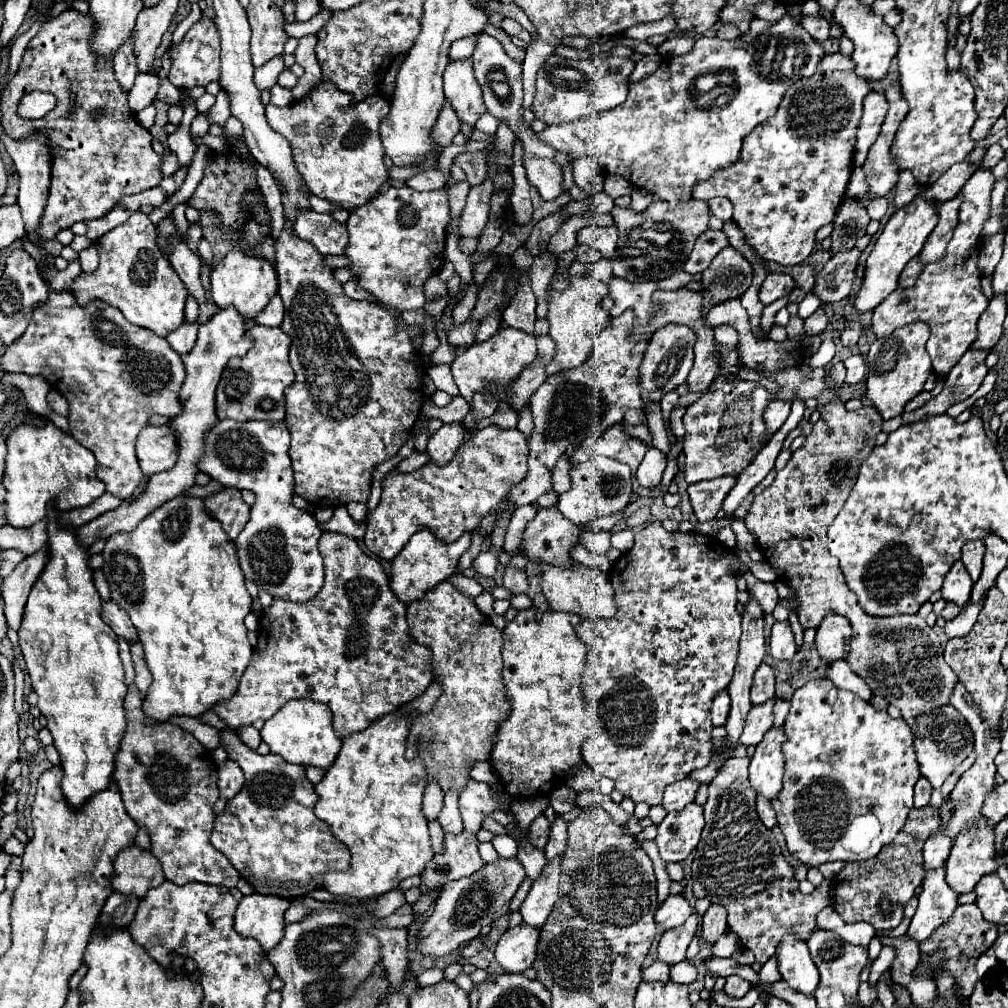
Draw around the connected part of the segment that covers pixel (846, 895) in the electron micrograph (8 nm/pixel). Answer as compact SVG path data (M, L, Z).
M926 806L912 810L912 820L898 832L890 846L884 846L880 854L866 862L844 864L842 872L834 878L834 910L844 922L864 920L876 930L894 930L902 916L906 902L914 896L914 890L922 884L924 862L922 846L930 834L938 828L938 810Z

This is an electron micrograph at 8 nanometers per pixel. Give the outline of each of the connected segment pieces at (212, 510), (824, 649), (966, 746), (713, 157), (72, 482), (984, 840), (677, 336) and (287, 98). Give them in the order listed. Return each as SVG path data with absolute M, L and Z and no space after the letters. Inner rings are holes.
M224 486L218 494L204 498L204 510L222 524L228 540L234 540L246 526L250 518L250 506L240 496L238 488Z
M828 614L816 630L816 648L826 662L844 660L852 638L850 622L840 614Z
M946 706L942 710L936 710L934 714L928 714L926 718L918 718L918 734L914 740L914 748L922 776L928 778L934 788L942 788L944 780L974 750L974 734L966 718L954 706Z
M792 30L790 38L800 38L800 46L790 46L786 50L782 46L784 42L778 40L780 50L774 50L774 48L770 48L770 42L772 42L770 36L750 38L748 34L742 34L738 40L720 40L718 36L698 38L694 44L694 50L690 54L670 56L646 80L630 84L628 100L622 106L602 112L596 118L596 122L582 120L582 122L548 126L542 132L542 138L546 138L546 142L550 142L556 150L572 154L572 158L580 158L584 154L592 156L598 162L598 166L604 168L608 174L624 176L636 188L644 188L644 190L656 194L658 198L666 200L672 206L688 202L692 186L700 180L710 178L716 170L738 162L744 136L752 128L756 128L760 122L764 122L776 114L780 100L784 98L786 90L794 84L796 52L800 52L804 46L812 46L816 50L816 64L818 64L820 44L806 30ZM716 70L732 70L732 74L736 76L736 82L730 86L730 92L718 90L716 96L712 94L712 100L704 100L702 94L700 96L696 94L696 98L692 98L694 80L698 76L702 76L704 72L716 72Z
M20 424L6 440L8 456L2 484L6 488L6 518L8 524L14 528L30 528L34 522L46 518L48 504L54 504L60 512L90 506L98 496L106 492L106 486L96 476L96 458L90 450L78 444L72 436L58 430L54 424L46 424L42 428L34 428L32 424Z
M984 816L974 818L974 828L970 828L970 832L954 840L950 858L946 862L946 882L956 894L972 892L974 886L978 884L978 878L982 878L984 874L996 872L996 868L998 864L996 864L996 852L994 852L994 826L990 826L990 822L986 822Z
M668 324L656 330L656 334L650 338L648 348L644 352L644 362L640 366L640 394L644 400L642 412L646 412L652 404L658 404L666 392L678 388L688 378L688 372L694 364L694 342L696 334L688 326L680 324Z
M276 84L270 92L272 92L272 104L274 106L288 106L292 102L292 92L288 88L282 88Z

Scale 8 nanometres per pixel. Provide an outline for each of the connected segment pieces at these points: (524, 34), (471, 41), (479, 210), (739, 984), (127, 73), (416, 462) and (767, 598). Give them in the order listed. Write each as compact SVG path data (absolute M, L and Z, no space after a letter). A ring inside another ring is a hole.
M504 18L501 23L501 27L509 35L512 36L512 34L514 34L514 36L520 38L524 42L527 42L527 45L532 40L530 33L512 18Z
M478 36L460 38L458 42L454 42L454 46L450 46L450 56L456 58L456 60L470 58L474 54L474 50L476 50L476 42L478 42Z
M486 178L480 186L472 186L468 192L468 202L460 218L460 232L462 236L478 238L488 222L490 214L490 196L494 192L494 184Z
M728 976L728 978L726 978L724 992L726 992L728 996L732 996L732 998L742 998L750 988L752 988L752 986L750 986L744 978L740 978L740 976Z
M126 38L126 44L114 56L114 74L122 90L130 92L130 88L134 86L134 78L138 74L138 70L134 70L134 58L130 58L130 38Z
M412 452L406 460L402 460L398 466L396 466L396 470L416 470L416 468L420 468L420 466L424 466L424 464L428 464L430 462L430 456L426 454L426 452Z
M750 580L748 582L748 586L750 586L750 590L752 590L752 594L754 594L754 598L758 598L758 602L760 602L760 606L762 606L762 610L764 610L764 614L772 614L772 610L774 610L774 606L778 604L778 592L776 592L776 586L774 584L770 584L770 582L762 582L762 580Z

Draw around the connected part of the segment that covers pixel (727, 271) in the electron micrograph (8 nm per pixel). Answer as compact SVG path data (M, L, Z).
M728 246L702 272L702 284L710 298L724 302L740 298L750 288L752 276L752 264L742 256L742 252Z

